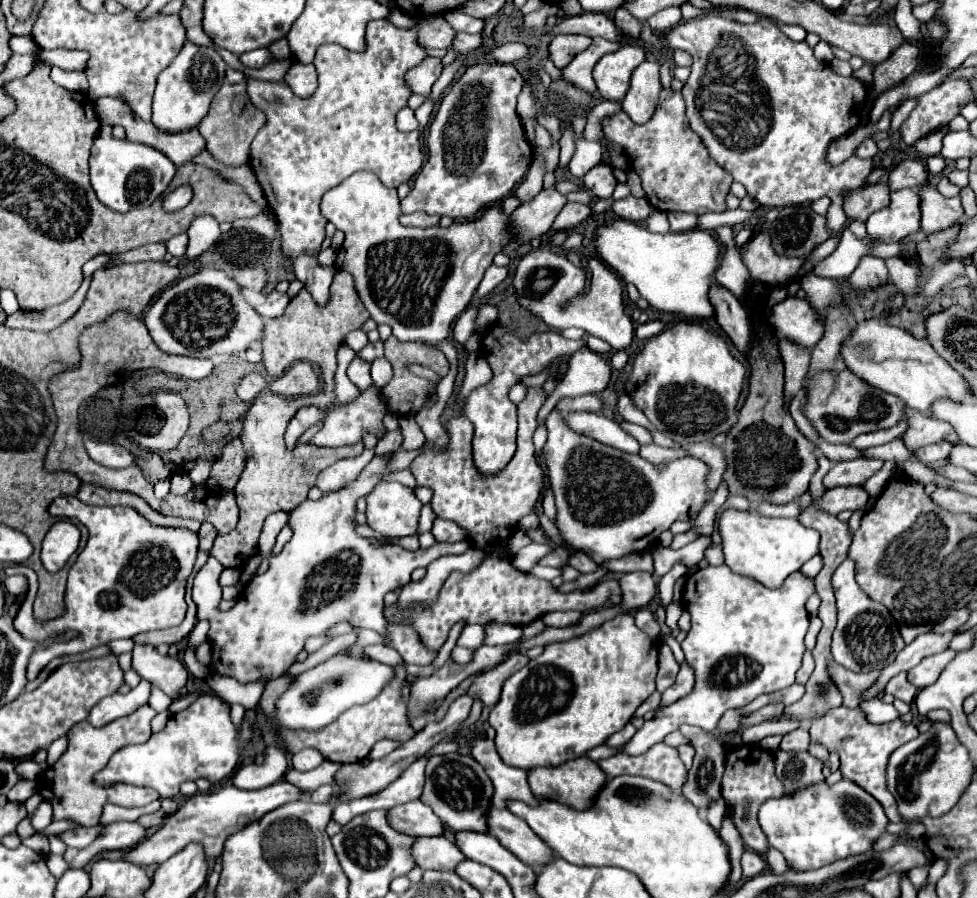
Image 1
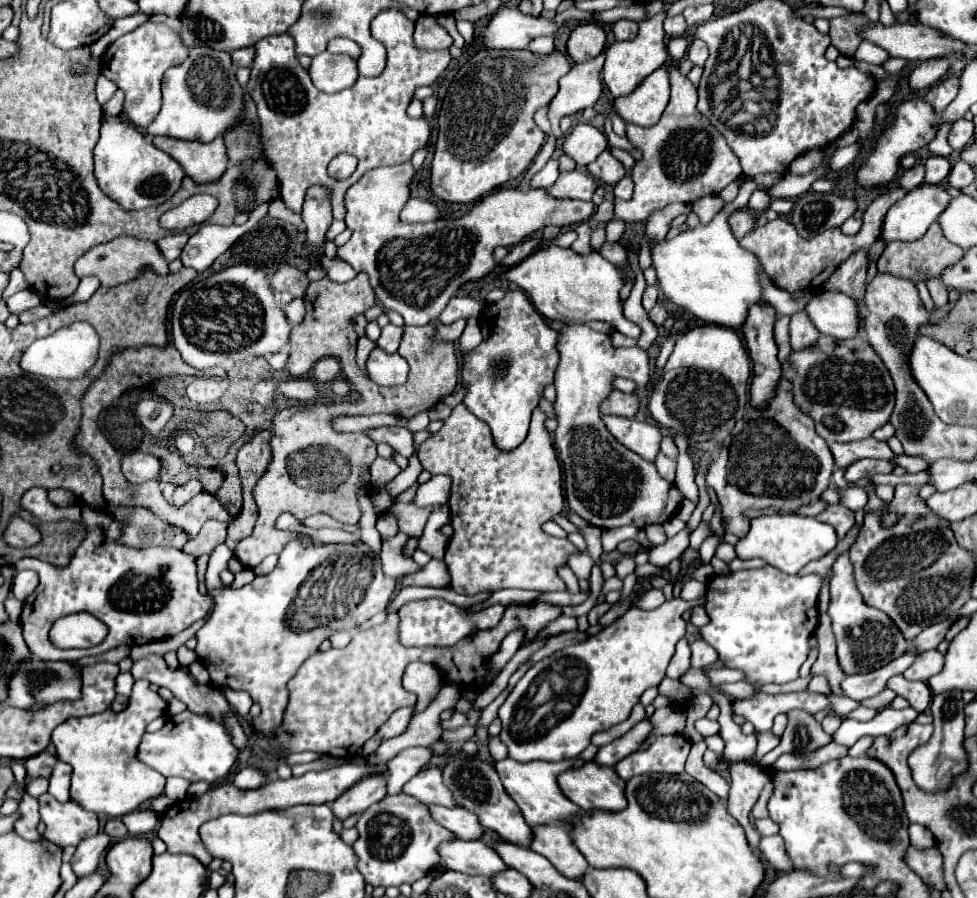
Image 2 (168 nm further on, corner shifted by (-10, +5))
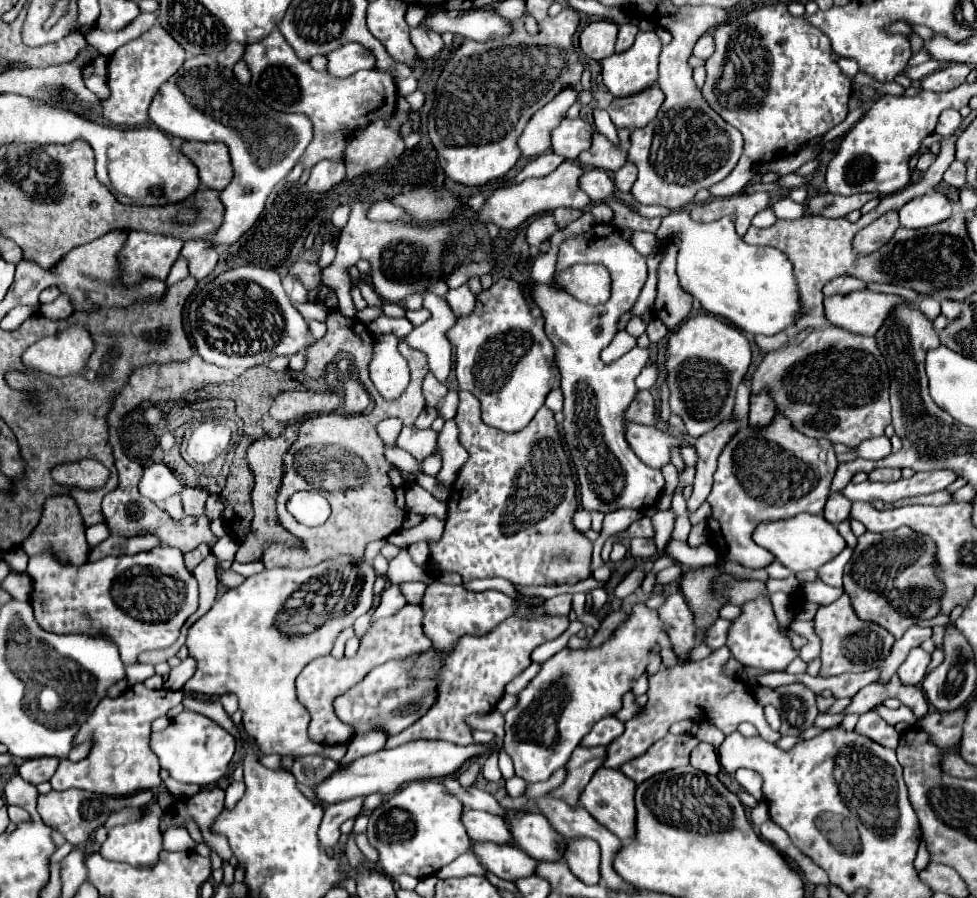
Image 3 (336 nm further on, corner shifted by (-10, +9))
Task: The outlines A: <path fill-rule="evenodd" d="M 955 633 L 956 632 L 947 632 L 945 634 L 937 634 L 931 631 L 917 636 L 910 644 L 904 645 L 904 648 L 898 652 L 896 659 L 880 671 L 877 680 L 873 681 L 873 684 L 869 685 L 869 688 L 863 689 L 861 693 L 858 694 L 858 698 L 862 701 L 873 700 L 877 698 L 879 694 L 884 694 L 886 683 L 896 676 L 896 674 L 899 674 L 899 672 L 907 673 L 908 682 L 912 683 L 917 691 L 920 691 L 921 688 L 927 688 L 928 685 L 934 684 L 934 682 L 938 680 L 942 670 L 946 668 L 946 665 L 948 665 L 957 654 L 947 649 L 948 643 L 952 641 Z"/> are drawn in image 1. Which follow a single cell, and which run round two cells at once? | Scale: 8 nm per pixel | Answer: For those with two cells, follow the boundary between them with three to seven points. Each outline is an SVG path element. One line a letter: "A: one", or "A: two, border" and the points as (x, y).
A: two, border (947, 649), (927, 655), (906, 672)

